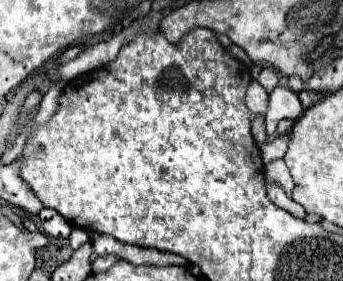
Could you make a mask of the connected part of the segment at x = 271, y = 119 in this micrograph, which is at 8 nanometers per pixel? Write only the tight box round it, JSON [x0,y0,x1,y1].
[266,84,302,134]

